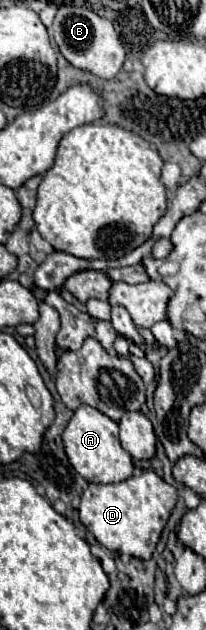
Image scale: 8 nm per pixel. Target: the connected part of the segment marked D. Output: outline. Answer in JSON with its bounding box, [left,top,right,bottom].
[79,471,177,559]

